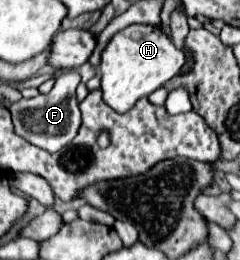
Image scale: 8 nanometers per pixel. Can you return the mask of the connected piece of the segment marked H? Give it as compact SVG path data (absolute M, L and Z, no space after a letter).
M132 24L112 36L108 46L102 52L100 76L102 76L102 92L104 102L116 112L130 110L136 100L152 94L160 86L164 86L170 78L174 78L184 64L184 54L176 50L170 36L162 30L146 24Z

